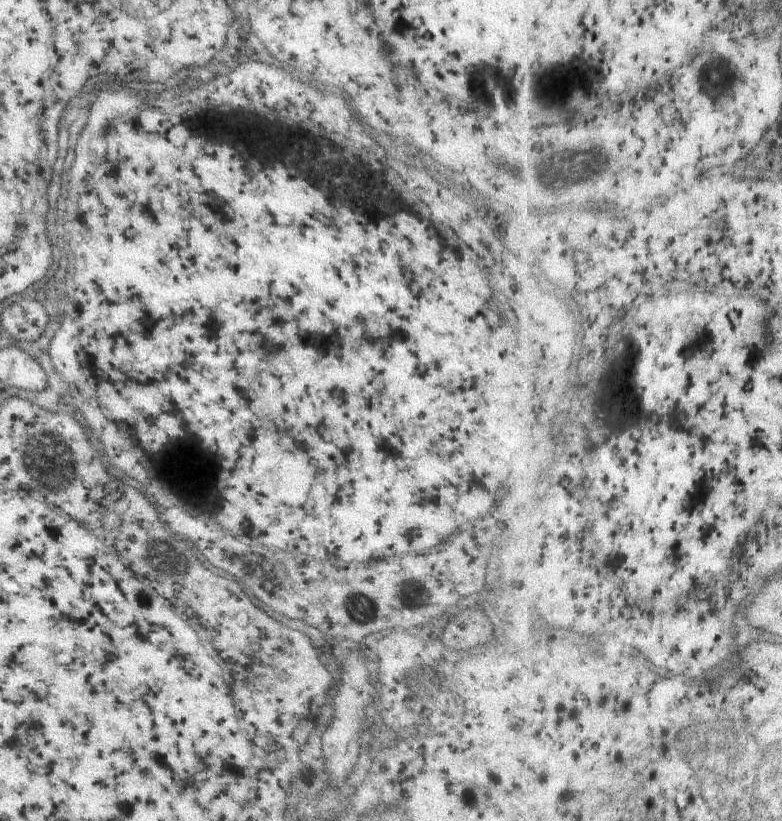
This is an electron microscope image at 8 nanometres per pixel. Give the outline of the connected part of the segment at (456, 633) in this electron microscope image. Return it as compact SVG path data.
M466 608L448 620L442 634L442 642L450 650L470 650L492 636L492 624L482 610Z

